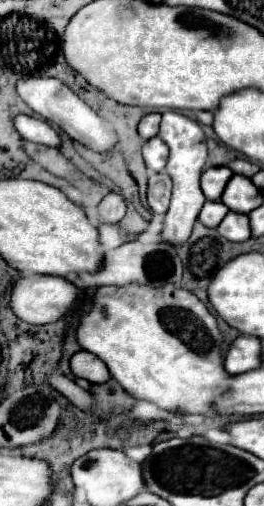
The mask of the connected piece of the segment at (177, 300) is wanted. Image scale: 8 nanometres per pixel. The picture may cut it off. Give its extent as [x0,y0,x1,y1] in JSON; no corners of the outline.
[76,284,230,416]

